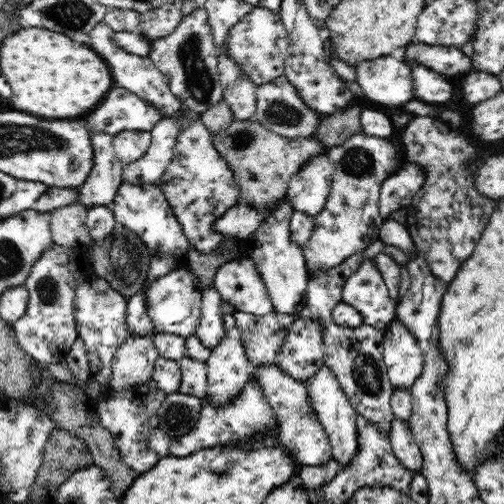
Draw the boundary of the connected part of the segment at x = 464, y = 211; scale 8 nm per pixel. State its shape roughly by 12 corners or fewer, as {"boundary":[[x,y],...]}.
{"boundary":[[414,115],[402,161],[424,169],[407,208],[417,251],[450,283],[498,202],[482,197],[480,148]]}

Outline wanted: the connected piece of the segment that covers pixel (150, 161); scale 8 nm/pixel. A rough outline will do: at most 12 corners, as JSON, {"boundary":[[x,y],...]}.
{"boundary":[[194,117],[161,118],[150,131],[150,148],[123,166],[130,184],[158,184],[172,162],[180,129]]}

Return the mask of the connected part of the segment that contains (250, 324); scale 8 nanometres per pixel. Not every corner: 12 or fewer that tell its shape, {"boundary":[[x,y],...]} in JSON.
{"boundary":[[234,311],[250,365],[276,364],[300,314]]}

